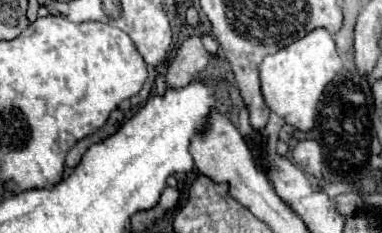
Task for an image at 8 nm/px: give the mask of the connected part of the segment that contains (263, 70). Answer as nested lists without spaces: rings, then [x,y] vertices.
[[[316,28],[304,38],[264,58],[264,62],[260,64],[260,82],[264,100],[272,112],[276,112],[280,118],[286,120],[286,124],[292,124],[294,128],[308,132],[314,128],[318,114],[316,108],[324,88],[336,78],[340,70],[342,70],[342,58],[336,50],[332,34],[328,30]]]

